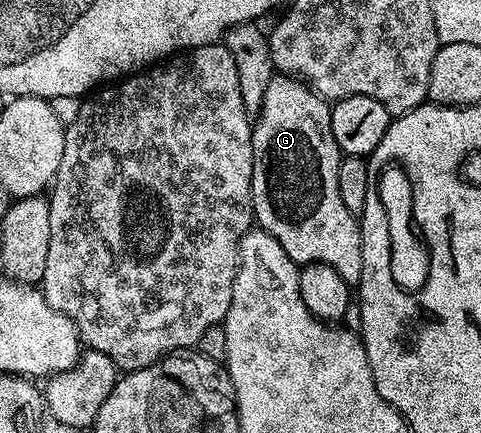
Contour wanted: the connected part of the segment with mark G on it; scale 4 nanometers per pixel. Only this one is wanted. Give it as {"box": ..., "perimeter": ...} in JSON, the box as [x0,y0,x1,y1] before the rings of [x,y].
{"box":[252,73,363,288],"perimeter":[[[278,73],[263,96],[263,108],[252,123],[253,128],[253,216],[256,225],[283,244],[283,252],[298,264],[331,264],[351,288],[356,287],[363,272],[363,248],[358,215],[352,214],[339,196],[341,149],[331,132],[331,106],[306,82]]]}

